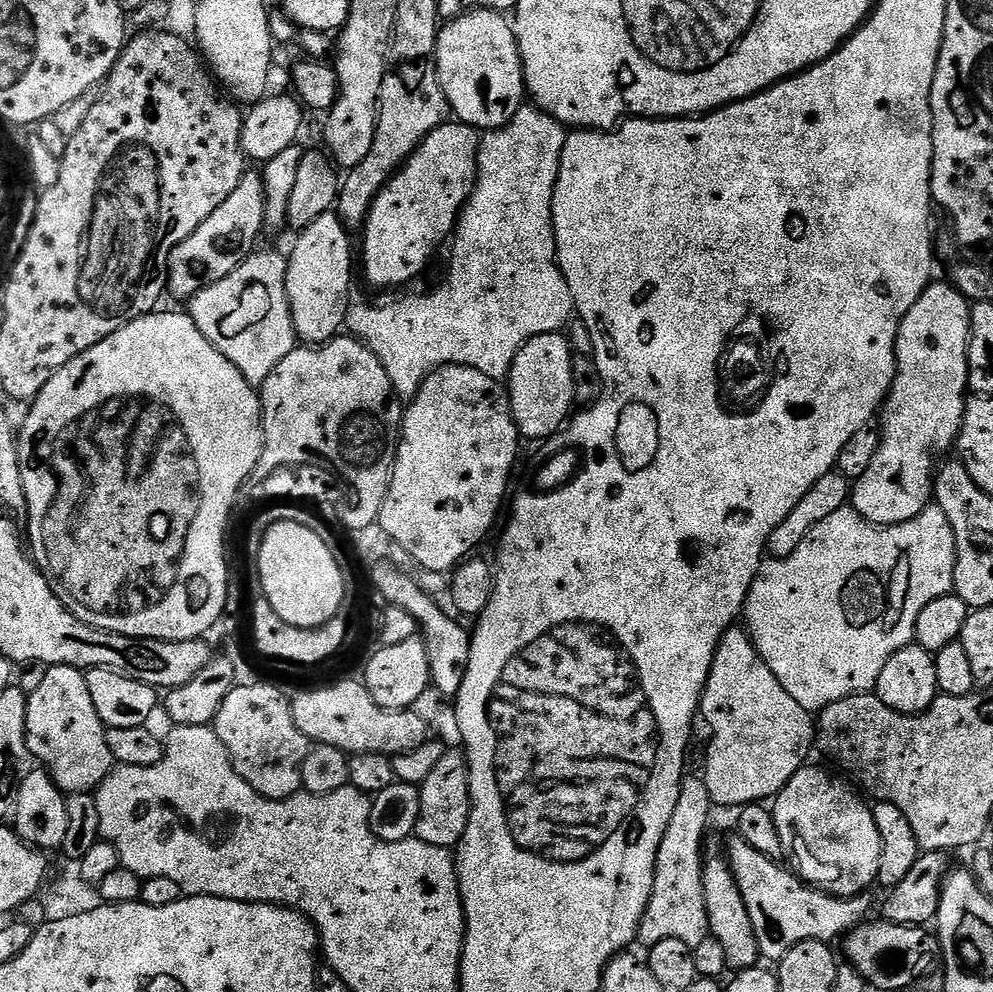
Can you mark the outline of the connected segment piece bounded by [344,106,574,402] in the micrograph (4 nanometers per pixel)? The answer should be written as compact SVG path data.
M525 106L514 114L514 118L506 126L485 131L480 137L480 149L478 150L478 174L476 185L468 203L460 209L460 218L456 222L456 231L452 244L452 261L448 264L448 277L441 288L428 292L425 296L408 296L405 300L396 300L393 304L384 304L381 308L375 308L372 304L349 303L344 319L344 328L355 339L361 340L367 348L382 362L390 382L394 386L396 396L402 402L410 402L418 394L418 390L424 384L424 379L438 368L445 368L448 364L458 366L470 366L474 370L482 370L490 378L504 382L508 379L508 371L512 369L514 358L518 358L518 350L530 342L530 338L538 338L538 334L550 334L551 332L563 333L567 329L574 316L574 305L570 286L560 269L560 263L556 261L556 235L552 229L552 199L554 198L554 186L558 182L558 170L562 158L562 146L566 146L568 132L565 125L560 124L549 112L543 112L535 106Z

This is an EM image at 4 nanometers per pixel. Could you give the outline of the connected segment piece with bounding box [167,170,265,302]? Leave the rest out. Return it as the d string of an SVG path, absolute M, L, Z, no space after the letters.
M248 170L238 186L234 186L234 194L230 194L230 198L170 254L167 291L184 302L191 301L206 286L226 278L257 251L256 239L264 231L264 177L259 171Z

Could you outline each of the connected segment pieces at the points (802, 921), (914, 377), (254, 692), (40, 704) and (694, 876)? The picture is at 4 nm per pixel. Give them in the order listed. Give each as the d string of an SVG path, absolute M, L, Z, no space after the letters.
M729 835L726 859L738 882L738 890L750 910L750 923L754 926L754 938L758 938L761 957L765 961L778 962L794 946L811 940L839 941L865 923L868 912L868 896L861 894L841 898L830 896L811 884L805 884L799 876L777 861L766 858L741 836Z
M933 282L910 306L902 318L896 339L896 377L888 398L884 401L878 424L882 429L878 454L866 469L866 474L855 481L850 496L851 507L871 524L905 524L929 507L934 500L934 463L932 456L952 452L964 417L968 386L968 338L972 334L970 301L951 283Z
M265 683L233 686L218 710L214 727L234 770L260 796L285 800L301 791L302 762L310 741L298 730L292 705L276 686Z
M54 664L40 680L33 692L27 693L26 738L28 750L33 761L41 760L43 771L52 777L61 792L65 794L92 794L99 788L114 767L110 746L106 746L106 725L94 710L94 701L90 699L90 686L86 686L84 672L65 664Z
M689 775L680 786L674 814L666 826L662 846L656 855L656 873L650 902L640 919L639 943L650 949L666 938L678 938L686 946L697 948L710 935L704 901L704 866L700 847L704 844L704 827L708 824L710 801L703 779Z

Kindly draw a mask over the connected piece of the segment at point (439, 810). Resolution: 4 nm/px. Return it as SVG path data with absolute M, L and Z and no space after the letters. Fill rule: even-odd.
M449 747L442 754L433 772L427 776L420 789L420 809L414 833L415 839L430 846L455 849L468 825L472 799L468 785L468 758L459 747Z

